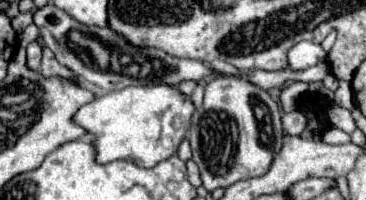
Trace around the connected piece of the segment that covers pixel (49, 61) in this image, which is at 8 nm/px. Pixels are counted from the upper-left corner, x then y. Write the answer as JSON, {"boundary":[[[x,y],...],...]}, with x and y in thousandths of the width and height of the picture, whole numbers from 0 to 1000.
{"boundary":[[[123,235],[117,245],[117,295],[112,295],[112,355],[107,355],[117,385],[167,385],[167,395],[199,395],[199,365],[194,345],[172,335],[145,275],[134,275],[134,245]]]}

